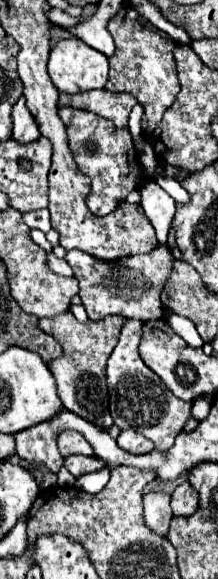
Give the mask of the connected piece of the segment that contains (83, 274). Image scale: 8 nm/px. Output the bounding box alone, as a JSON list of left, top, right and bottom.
[66,244,174,322]

